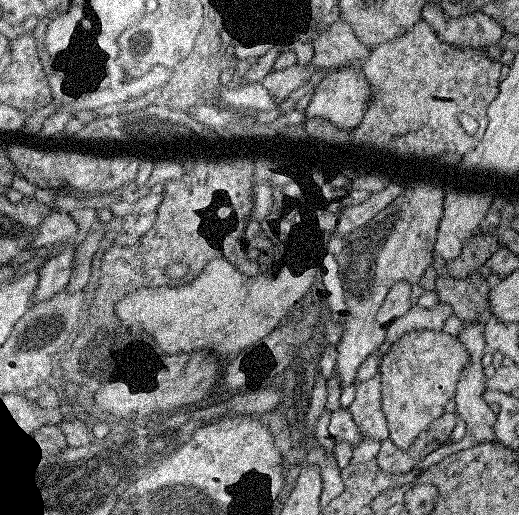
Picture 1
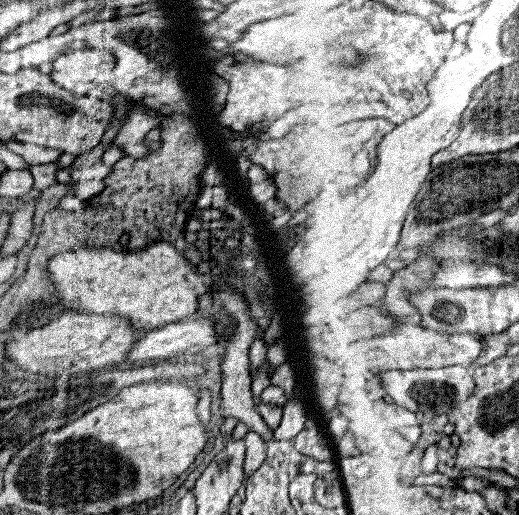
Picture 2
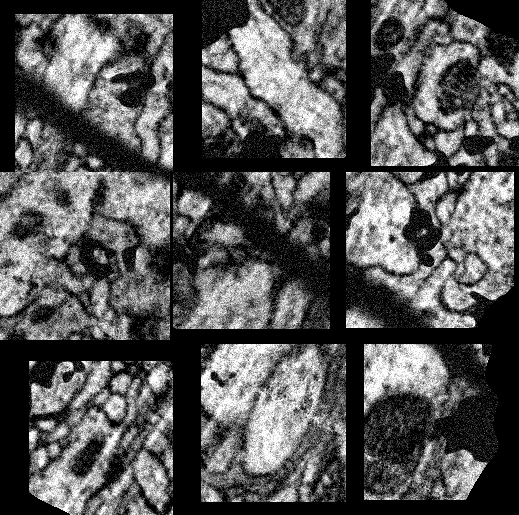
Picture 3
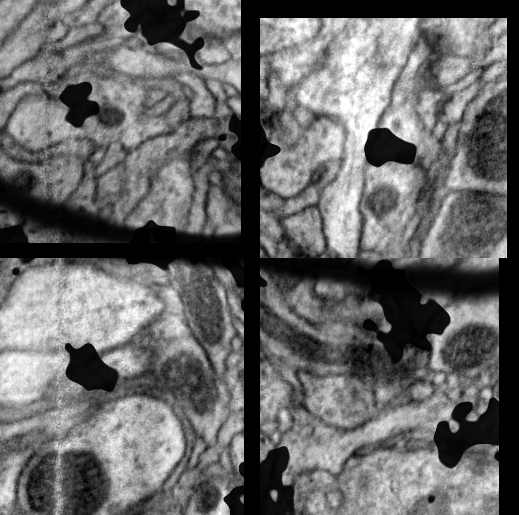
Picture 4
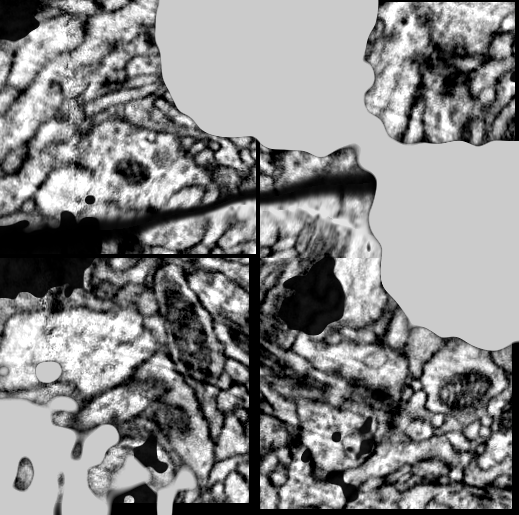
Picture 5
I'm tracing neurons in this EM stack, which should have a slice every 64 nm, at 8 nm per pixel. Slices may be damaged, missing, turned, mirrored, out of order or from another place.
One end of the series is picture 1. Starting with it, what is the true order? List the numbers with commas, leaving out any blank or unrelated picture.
1, 2, 3, 5, 4

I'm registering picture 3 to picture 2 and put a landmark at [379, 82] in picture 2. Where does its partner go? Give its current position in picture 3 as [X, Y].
[130, 35]

